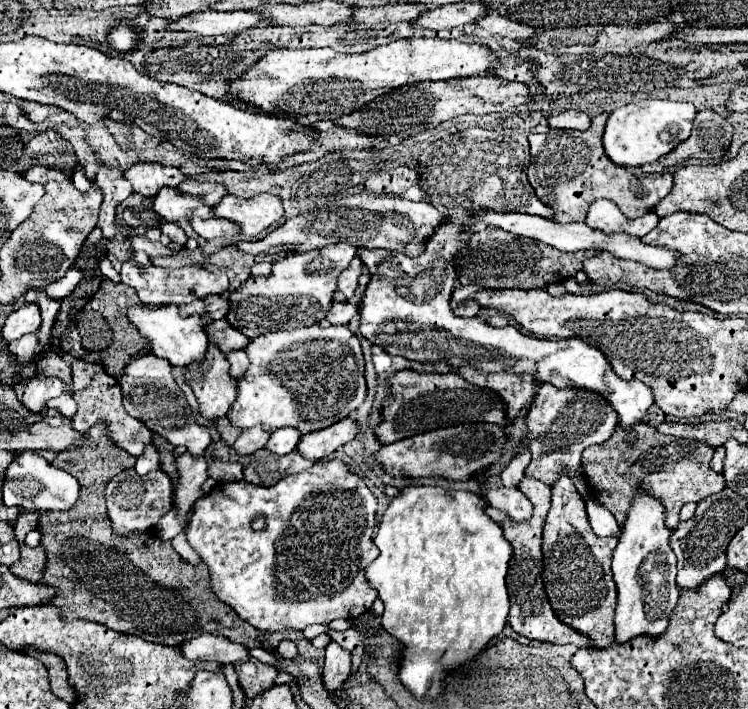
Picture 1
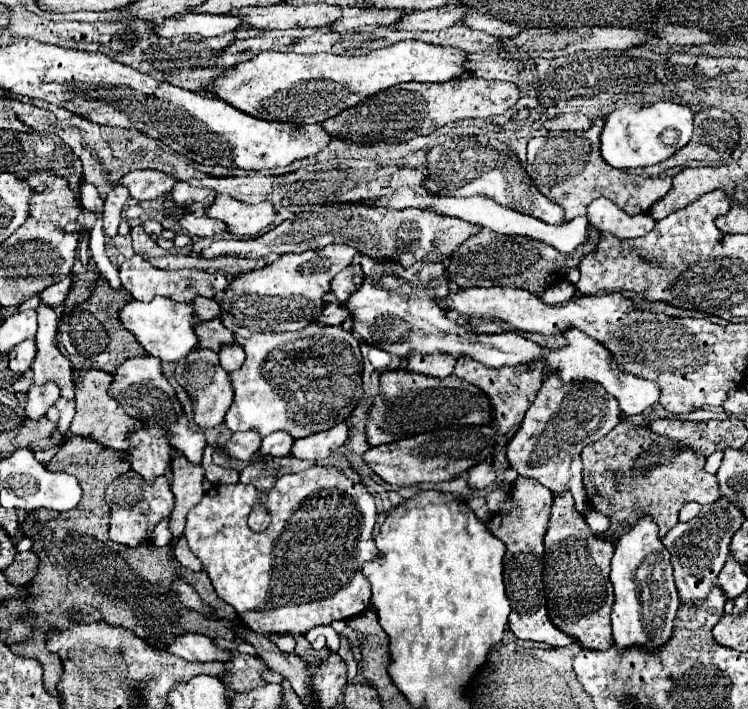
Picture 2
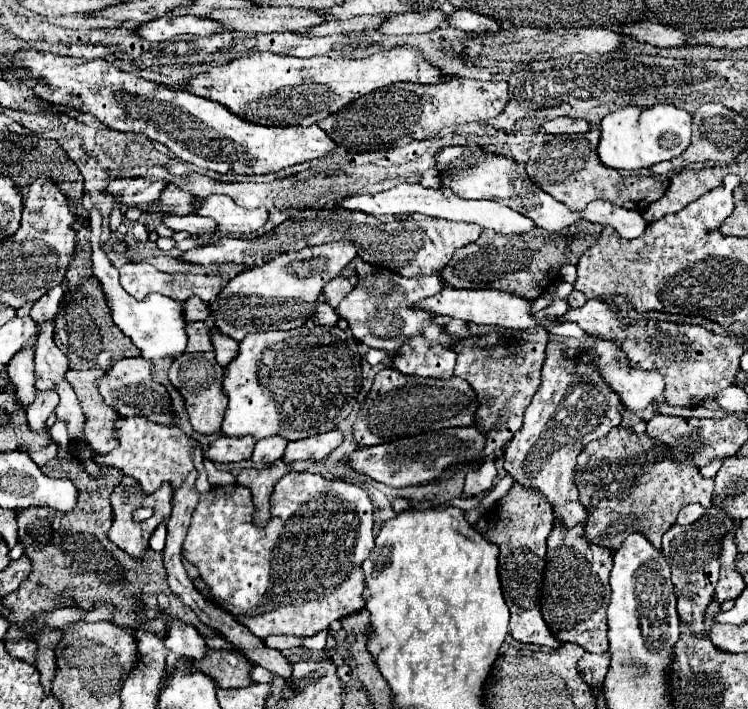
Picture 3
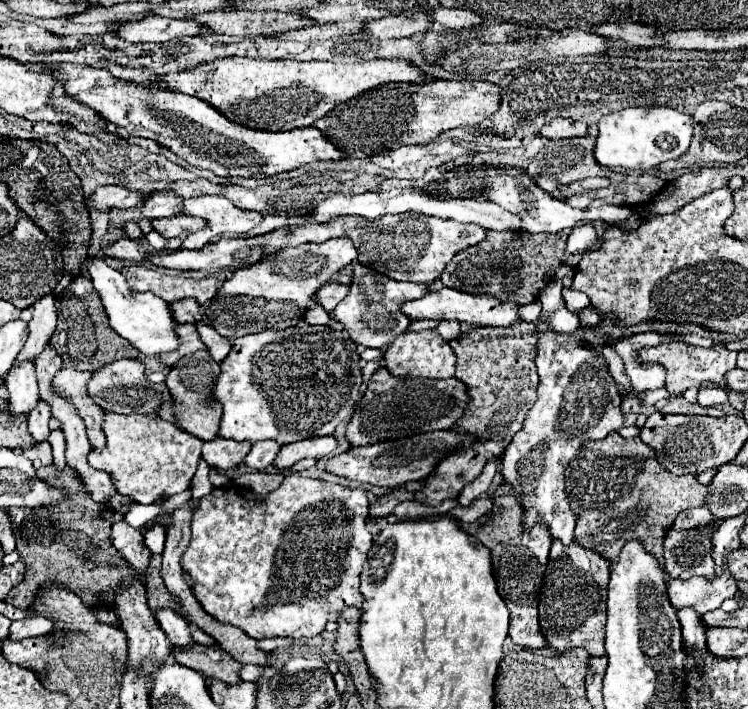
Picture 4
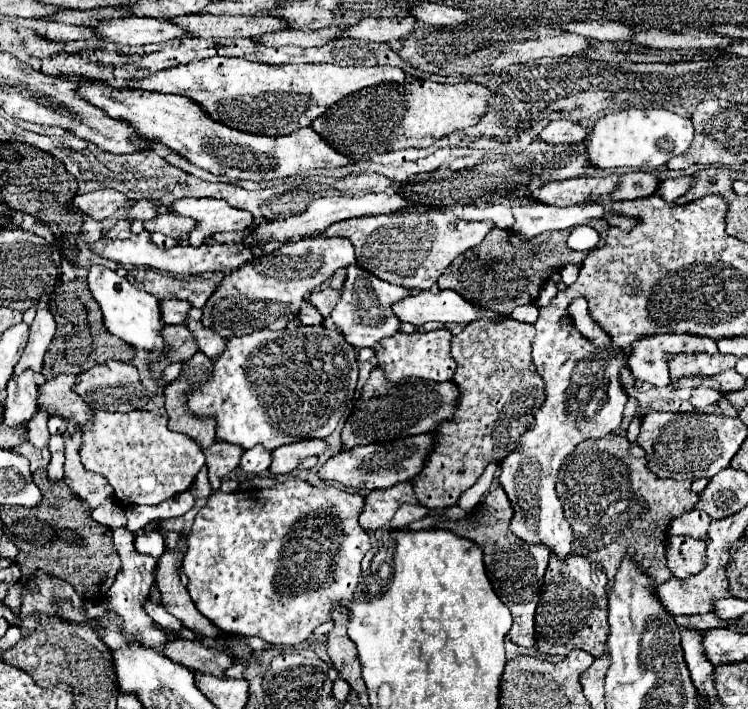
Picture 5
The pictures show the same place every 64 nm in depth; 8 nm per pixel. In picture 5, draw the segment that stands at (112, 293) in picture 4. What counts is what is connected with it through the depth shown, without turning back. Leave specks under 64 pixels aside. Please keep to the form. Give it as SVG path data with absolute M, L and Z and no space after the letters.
M92 266L86 282L92 292L92 298L98 302L104 314L104 326L110 334L144 350L164 348L164 340L160 336L160 330L164 326L160 320L160 304L152 294L138 290L126 278L118 276L114 270L108 270L104 266Z

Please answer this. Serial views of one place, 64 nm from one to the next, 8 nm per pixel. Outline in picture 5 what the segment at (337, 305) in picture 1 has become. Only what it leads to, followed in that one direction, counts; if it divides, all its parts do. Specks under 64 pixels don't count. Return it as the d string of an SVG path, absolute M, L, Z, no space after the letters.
M304 302L302 304L302 310L298 312L298 320L302 322L302 324L322 324L322 316L318 316L318 310L312 306L312 304L308 304L308 302Z

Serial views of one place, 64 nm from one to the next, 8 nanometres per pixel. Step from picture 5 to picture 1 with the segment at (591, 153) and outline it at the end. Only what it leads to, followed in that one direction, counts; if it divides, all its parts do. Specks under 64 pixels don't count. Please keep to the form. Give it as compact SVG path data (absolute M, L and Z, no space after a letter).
M644 100L614 110L604 130L604 152L618 166L652 164L672 152L680 142L688 140L696 108L688 102Z

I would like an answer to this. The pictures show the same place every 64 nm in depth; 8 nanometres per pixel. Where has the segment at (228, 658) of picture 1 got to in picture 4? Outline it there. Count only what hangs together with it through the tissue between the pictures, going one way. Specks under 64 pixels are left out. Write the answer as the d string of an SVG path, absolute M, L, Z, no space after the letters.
M158 608L154 612L154 616L156 616L160 628L168 634L172 646L186 648L186 644L192 644L192 638L188 634L188 624L180 614L176 614L170 608Z

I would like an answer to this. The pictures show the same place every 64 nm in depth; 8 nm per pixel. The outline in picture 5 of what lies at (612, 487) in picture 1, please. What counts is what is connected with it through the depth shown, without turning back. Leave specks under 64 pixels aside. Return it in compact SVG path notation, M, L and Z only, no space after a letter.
M608 434L604 438L584 440L574 448L568 460L564 460L562 470L558 470L558 482L554 484L554 492L554 496L558 496L558 504L562 504L564 508L566 520L572 524L574 530L572 552L586 556L586 560L598 564L604 570L608 578L606 592L614 590L614 576L626 556L634 560L646 576L650 576L652 588L672 580L672 572L666 566L666 532L676 516L692 510L698 502L698 494L690 492L690 482L676 482L654 476L648 470L646 452L642 452L636 442L630 444L624 436Z

